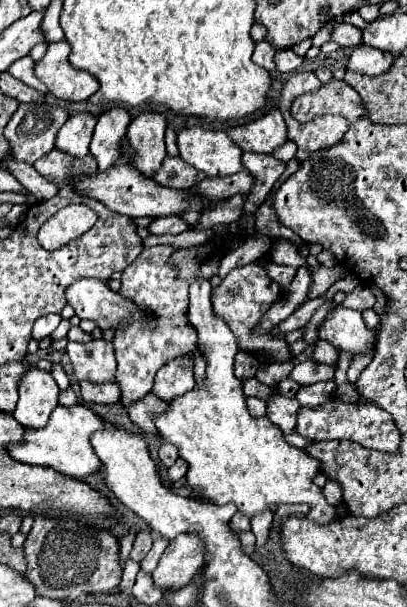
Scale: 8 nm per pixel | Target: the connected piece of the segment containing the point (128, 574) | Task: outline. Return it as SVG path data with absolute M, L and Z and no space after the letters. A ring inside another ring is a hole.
M127 559L125 561L125 569L123 569L123 581L121 581L121 585L119 585L119 591L127 591L127 589L131 589L133 587L133 583L135 583L135 577L137 577L137 573L139 573L139 563L137 561L133 561L133 559Z

